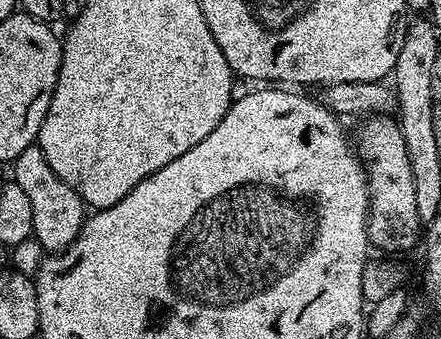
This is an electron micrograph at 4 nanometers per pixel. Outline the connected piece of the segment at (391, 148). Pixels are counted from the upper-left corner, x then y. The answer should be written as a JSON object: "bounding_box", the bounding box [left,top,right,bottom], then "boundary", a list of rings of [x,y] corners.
{"bounding_box":[357,116,423,256],"boundary":[[[369,116],[365,127],[357,134],[361,145],[359,157],[369,180],[371,209],[369,212],[369,240],[378,251],[389,256],[401,256],[422,237],[423,225],[416,212],[415,181],[412,179],[411,163],[407,156],[407,145],[401,135],[398,119],[393,116]]]}

